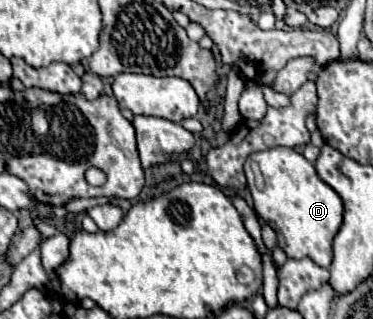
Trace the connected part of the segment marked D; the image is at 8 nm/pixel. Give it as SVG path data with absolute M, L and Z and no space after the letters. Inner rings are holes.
M273 147L247 157L245 177L253 195L255 211L277 233L279 247L287 257L311 257L317 265L329 267L333 259L331 243L343 221L343 201L325 181L319 179L315 167L295 149ZM259 175L263 185L259 185Z

